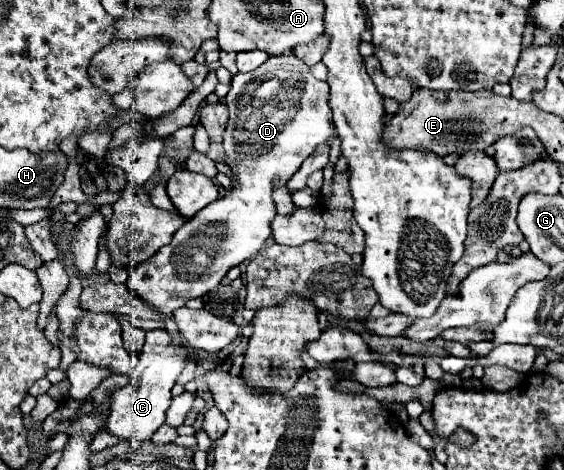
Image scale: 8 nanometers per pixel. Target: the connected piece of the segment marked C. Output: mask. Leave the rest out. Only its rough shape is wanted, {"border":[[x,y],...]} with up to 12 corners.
{"border":[[149,331],[131,383],[113,393],[105,429],[149,441],[165,423],[187,343]]}

